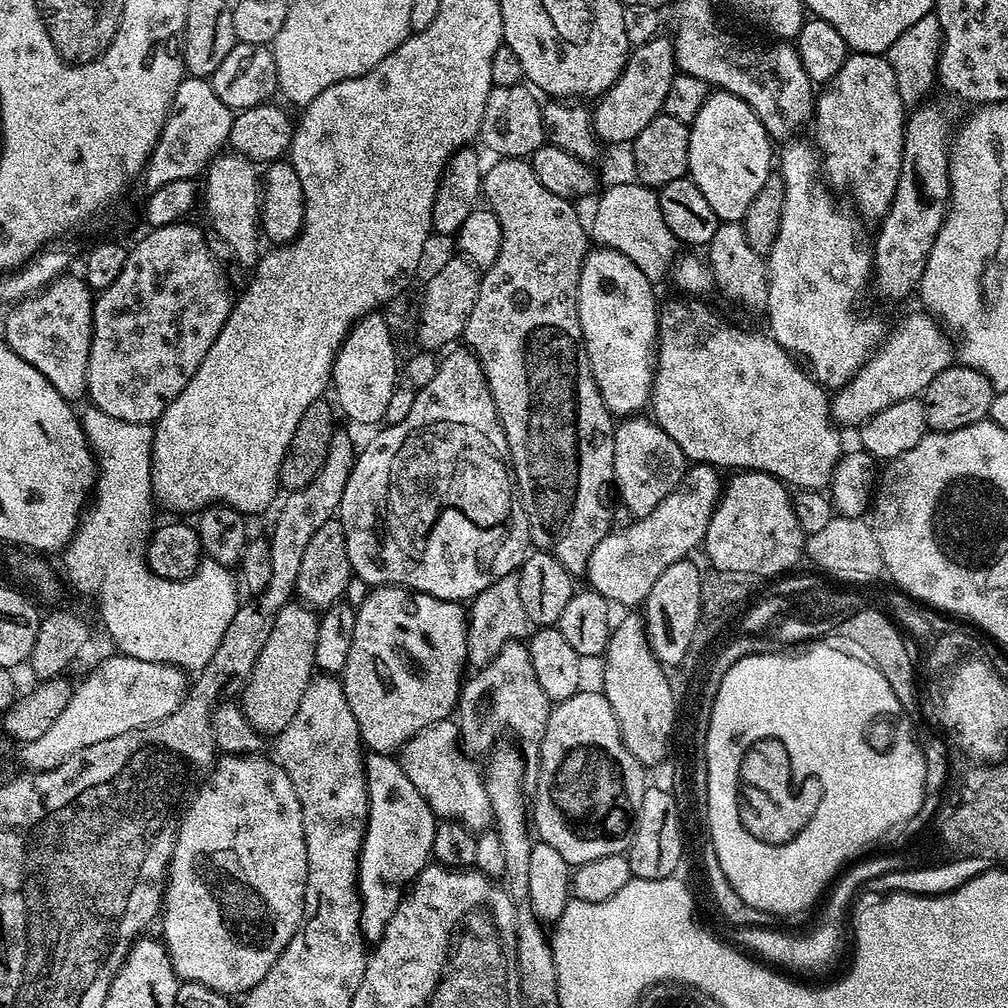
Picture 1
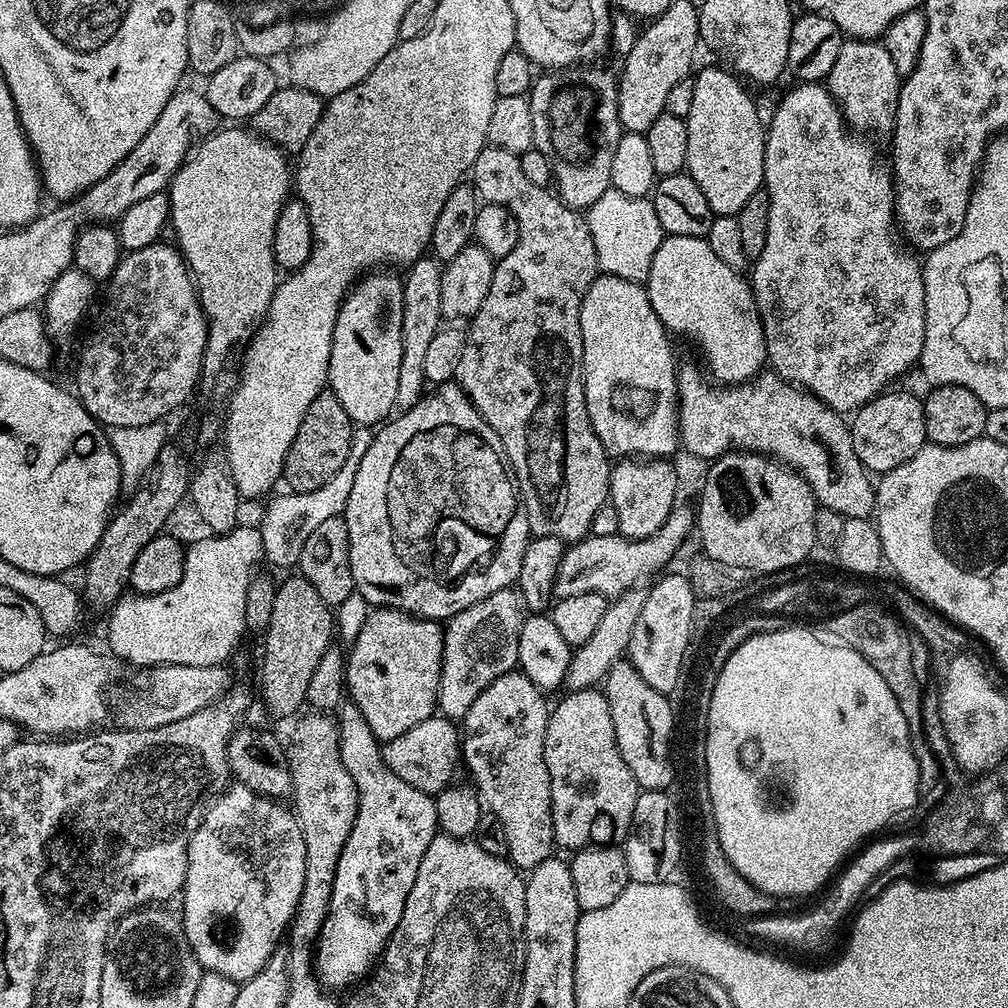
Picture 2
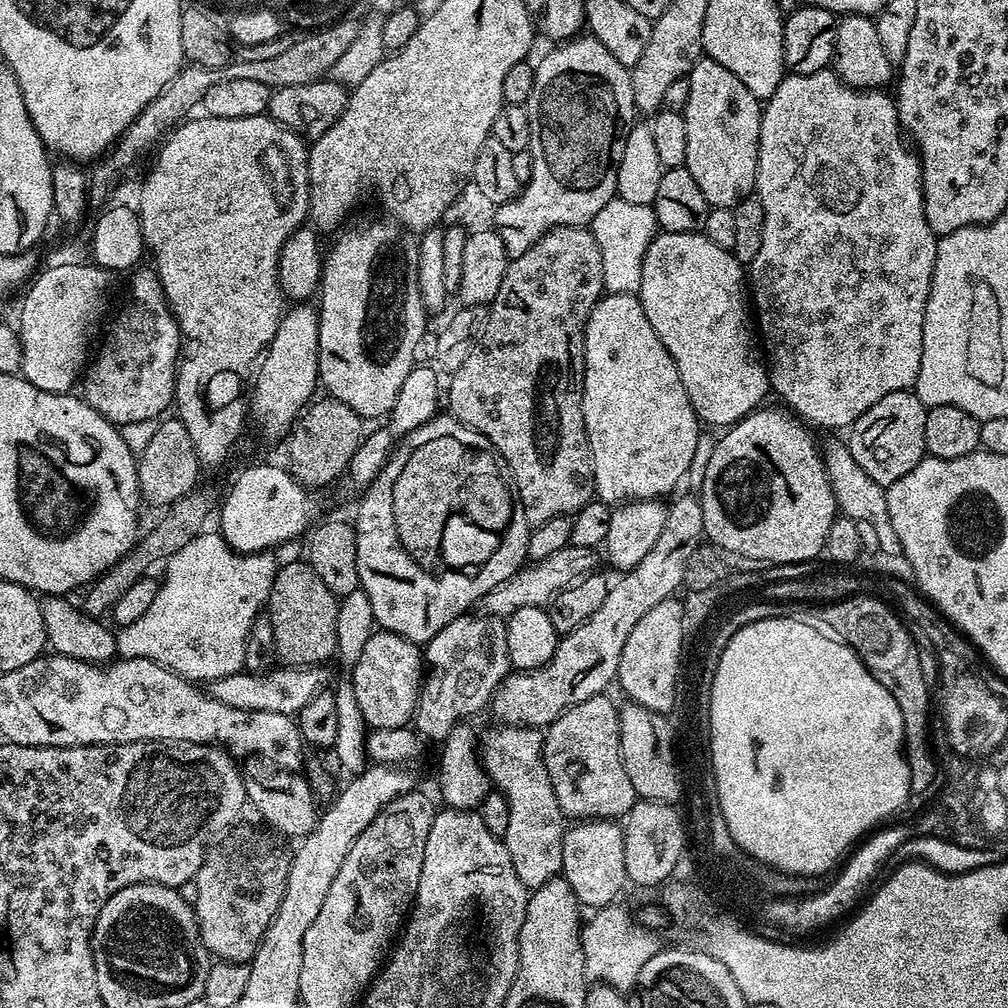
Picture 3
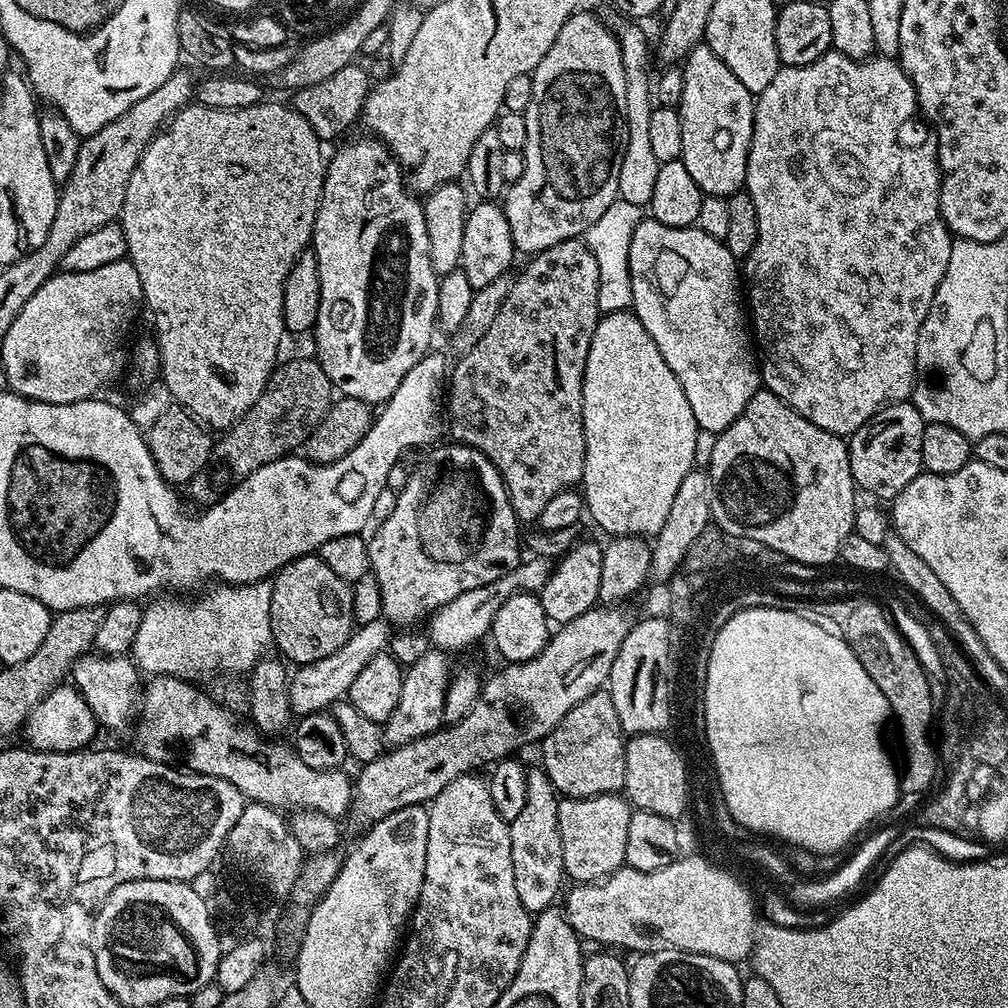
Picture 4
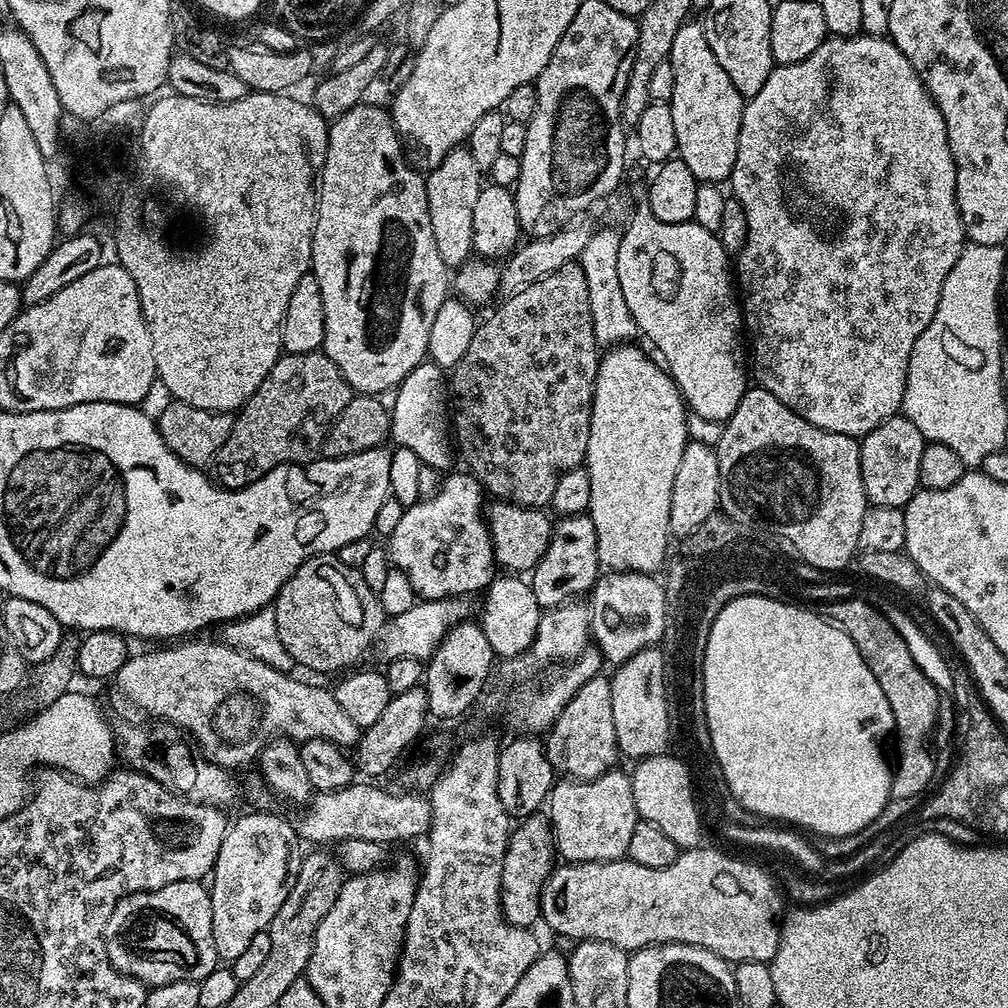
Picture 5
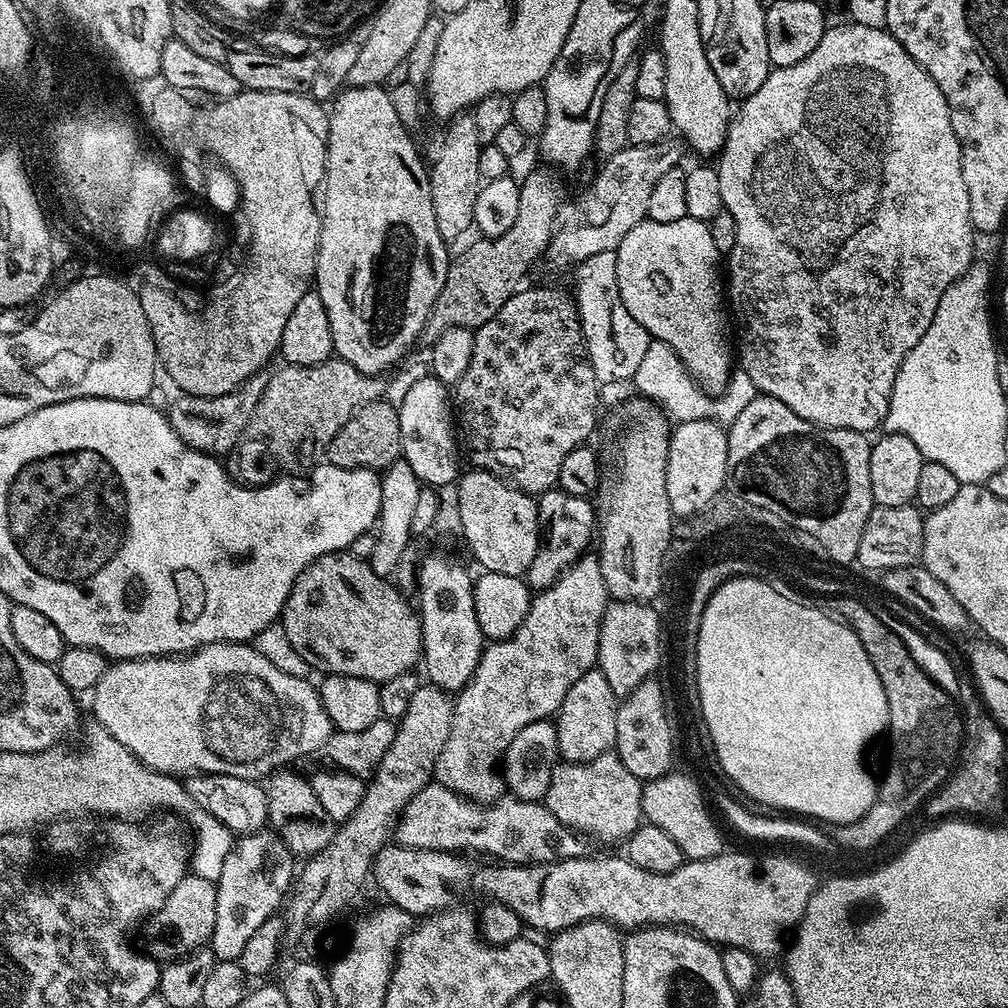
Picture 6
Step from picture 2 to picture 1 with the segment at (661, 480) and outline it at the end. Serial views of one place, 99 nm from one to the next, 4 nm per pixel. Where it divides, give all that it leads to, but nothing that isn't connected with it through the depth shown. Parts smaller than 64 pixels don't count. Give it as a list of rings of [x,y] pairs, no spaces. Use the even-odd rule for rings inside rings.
[[[637,414],[621,419],[614,428],[614,481],[615,491],[618,493],[619,503],[625,504],[633,517],[639,518],[650,514],[670,490],[678,486],[678,482],[686,471],[686,457],[662,430],[656,421],[644,414]]]

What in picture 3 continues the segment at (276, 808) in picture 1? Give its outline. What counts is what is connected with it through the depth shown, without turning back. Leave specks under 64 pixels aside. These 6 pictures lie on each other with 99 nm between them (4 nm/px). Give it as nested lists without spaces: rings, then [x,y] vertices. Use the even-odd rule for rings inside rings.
[[[243,824],[233,827],[219,841],[219,843],[221,842],[220,848],[209,847],[208,851],[204,853],[204,861],[194,881],[194,889],[196,888],[194,907],[196,921],[200,927],[200,941],[208,947],[209,953],[216,960],[233,960],[239,964],[251,961],[274,914],[278,914],[278,906],[282,902],[282,894],[286,890],[290,859],[289,849],[284,849],[285,841],[277,833],[264,826],[251,828],[250,825]]]

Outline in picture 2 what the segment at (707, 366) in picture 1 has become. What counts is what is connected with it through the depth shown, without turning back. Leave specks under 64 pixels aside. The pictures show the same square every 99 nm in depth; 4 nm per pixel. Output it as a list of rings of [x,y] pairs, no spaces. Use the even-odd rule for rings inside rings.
[[[681,363],[676,373],[678,423],[683,451],[688,451],[690,455],[704,460],[703,462],[717,460],[719,456],[737,450],[770,456],[804,477],[804,481],[812,487],[819,507],[834,510],[849,520],[866,520],[873,515],[876,506],[874,480],[858,454],[854,454],[852,429],[841,413],[823,404],[818,397],[809,396],[807,392],[788,383],[771,370],[761,371],[749,383],[739,386],[717,386],[709,382],[705,373],[701,372],[692,364]]]

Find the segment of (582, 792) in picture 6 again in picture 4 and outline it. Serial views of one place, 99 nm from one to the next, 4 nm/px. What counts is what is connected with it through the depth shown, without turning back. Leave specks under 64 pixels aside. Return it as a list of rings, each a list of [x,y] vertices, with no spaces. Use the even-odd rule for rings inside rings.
[[[620,794],[591,796],[560,800],[558,806],[558,830],[562,838],[562,862],[564,875],[576,884],[594,884],[612,876],[625,867],[626,833],[630,831],[633,807]]]

